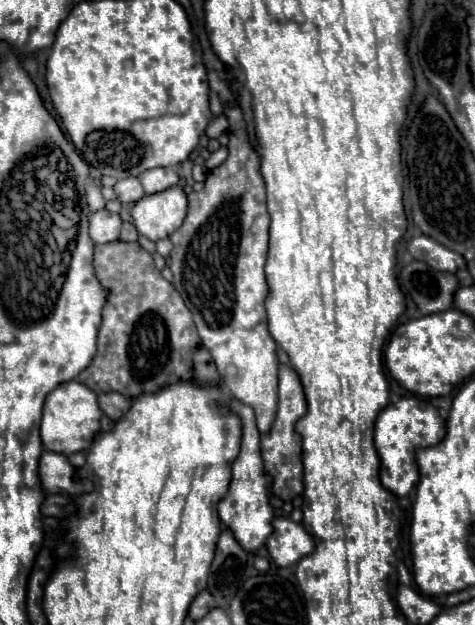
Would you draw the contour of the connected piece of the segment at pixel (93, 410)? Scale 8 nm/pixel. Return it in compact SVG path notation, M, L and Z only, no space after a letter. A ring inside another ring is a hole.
M64 382L56 390L52 390L46 396L44 404L44 414L42 414L42 426L40 426L40 436L44 442L46 450L60 452L60 454L76 454L84 452L92 446L94 438L100 434L100 418L102 410L98 404L98 394L92 392L88 386L82 382Z

